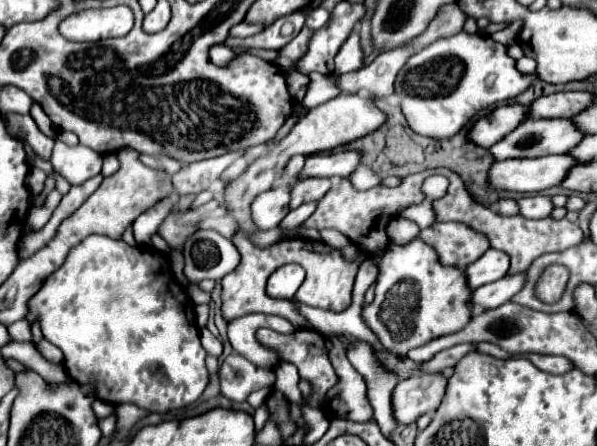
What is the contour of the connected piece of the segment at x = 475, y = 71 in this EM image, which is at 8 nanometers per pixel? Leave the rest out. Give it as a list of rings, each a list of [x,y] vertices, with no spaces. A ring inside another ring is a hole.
[[[459,32],[451,38],[439,38],[435,44],[425,46],[421,52],[413,54],[395,80],[395,92],[401,98],[401,112],[409,124],[409,128],[427,138],[451,138],[457,134],[479,110],[493,106],[497,102],[505,102],[509,98],[519,96],[533,84],[531,76],[523,76],[515,68],[515,60],[507,56],[507,48],[497,44],[487,34],[467,34]]]

